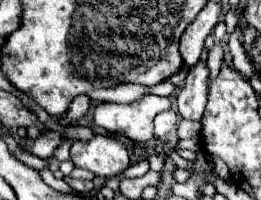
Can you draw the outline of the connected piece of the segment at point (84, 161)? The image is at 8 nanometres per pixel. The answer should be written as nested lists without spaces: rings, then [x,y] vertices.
[[[95,135],[87,141],[75,141],[71,145],[71,161],[75,167],[89,169],[103,179],[119,175],[131,163],[125,145],[111,135]]]

